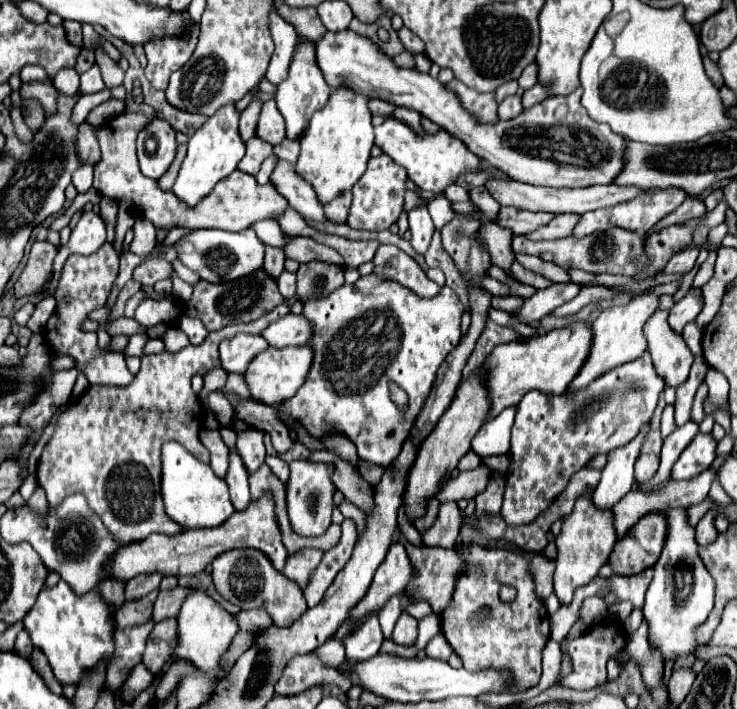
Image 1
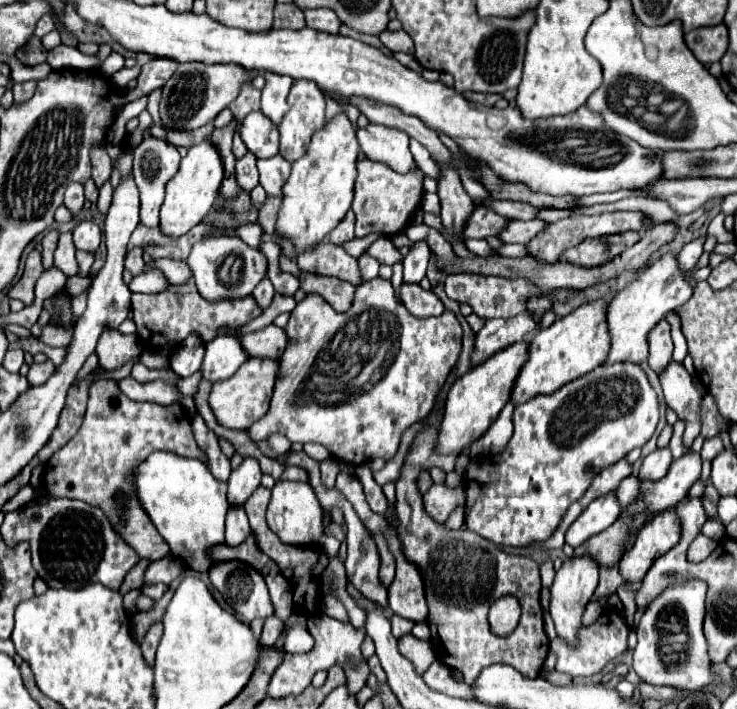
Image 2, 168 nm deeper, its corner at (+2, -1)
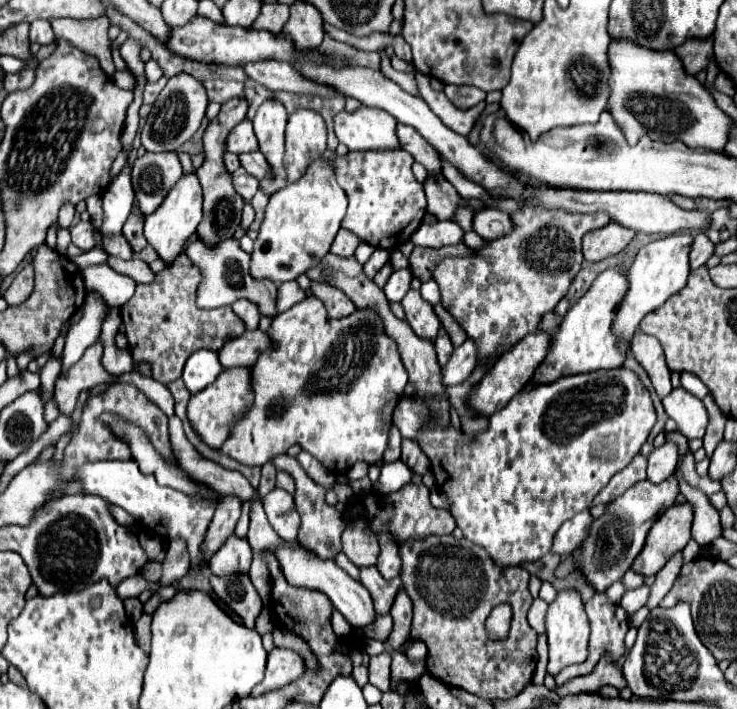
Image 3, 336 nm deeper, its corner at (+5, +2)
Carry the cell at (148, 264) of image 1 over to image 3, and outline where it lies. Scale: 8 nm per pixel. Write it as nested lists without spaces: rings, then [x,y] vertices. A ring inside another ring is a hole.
[[[111,235],[111,237],[103,237],[103,249],[119,259],[131,259],[133,253],[127,245],[127,239],[123,235]]]

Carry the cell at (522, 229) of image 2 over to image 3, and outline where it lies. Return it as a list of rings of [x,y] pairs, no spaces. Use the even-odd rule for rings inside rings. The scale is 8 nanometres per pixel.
[[[483,207],[473,213],[473,229],[485,241],[493,241],[511,231],[511,219],[505,211],[499,211],[493,207]]]

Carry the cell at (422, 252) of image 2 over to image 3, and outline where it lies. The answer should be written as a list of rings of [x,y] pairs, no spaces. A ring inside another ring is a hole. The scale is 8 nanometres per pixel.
[[[401,269],[401,271],[395,271],[387,285],[383,287],[383,293],[387,297],[389,303],[395,303],[395,301],[401,301],[403,295],[409,291],[409,285],[411,285],[411,273],[407,273],[407,269]]]

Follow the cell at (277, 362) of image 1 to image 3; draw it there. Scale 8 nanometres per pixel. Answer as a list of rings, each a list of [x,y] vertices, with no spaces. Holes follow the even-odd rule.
[[[225,369],[209,387],[191,395],[187,403],[187,419],[193,431],[199,435],[199,439],[207,443],[211,449],[217,449],[217,445],[223,443],[223,437],[227,437],[227,429],[231,429],[231,421],[235,421],[235,417],[241,417],[247,411],[247,405],[251,405],[249,377],[249,369]]]

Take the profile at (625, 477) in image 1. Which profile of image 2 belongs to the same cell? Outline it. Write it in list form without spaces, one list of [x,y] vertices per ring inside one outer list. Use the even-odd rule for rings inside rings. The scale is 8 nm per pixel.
[[[610,490],[608,494],[596,498],[578,518],[576,522],[568,528],[566,532],[566,544],[570,544],[572,548],[578,548],[580,544],[584,544],[590,536],[606,530],[606,526],[610,526],[616,516],[620,514],[620,504],[616,498],[616,490]]]

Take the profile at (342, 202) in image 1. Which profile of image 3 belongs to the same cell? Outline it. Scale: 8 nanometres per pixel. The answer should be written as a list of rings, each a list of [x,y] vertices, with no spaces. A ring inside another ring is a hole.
[[[341,229],[341,231],[337,233],[333,245],[331,245],[331,253],[333,253],[333,255],[339,255],[339,257],[351,257],[351,255],[355,253],[355,249],[357,249],[359,243],[361,243],[359,237],[355,237],[355,235],[353,235],[351,231],[347,231],[347,229]]]

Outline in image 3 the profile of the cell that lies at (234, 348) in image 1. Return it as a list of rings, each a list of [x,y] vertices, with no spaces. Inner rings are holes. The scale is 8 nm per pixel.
[[[201,349],[201,351],[195,351],[187,359],[181,379],[183,379],[185,387],[189,389],[189,393],[199,393],[207,385],[211,385],[221,371],[223,369],[219,365],[217,353],[211,353],[207,349]]]

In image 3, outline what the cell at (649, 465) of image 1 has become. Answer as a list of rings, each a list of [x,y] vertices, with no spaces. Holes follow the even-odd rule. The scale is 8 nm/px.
[[[667,441],[663,447],[653,449],[649,455],[649,467],[647,467],[647,479],[651,483],[663,483],[675,473],[677,465],[677,445]]]

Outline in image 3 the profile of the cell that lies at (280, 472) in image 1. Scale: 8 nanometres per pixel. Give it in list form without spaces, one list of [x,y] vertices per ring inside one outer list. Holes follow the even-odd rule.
[[[245,502],[242,504],[241,516],[234,530],[234,534],[239,538],[246,538],[249,529],[249,513],[250,513],[250,503]]]

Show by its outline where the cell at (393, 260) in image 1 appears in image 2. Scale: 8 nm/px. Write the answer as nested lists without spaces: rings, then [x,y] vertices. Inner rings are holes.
[[[406,284],[400,286],[400,300],[414,316],[438,316],[444,312],[442,300],[432,290],[422,290],[420,284]]]

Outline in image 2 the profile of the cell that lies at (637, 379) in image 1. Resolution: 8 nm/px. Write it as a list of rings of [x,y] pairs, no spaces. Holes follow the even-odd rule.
[[[618,362],[618,364],[612,364],[612,366],[598,366],[596,370],[588,372],[586,376],[562,386],[554,394],[538,394],[538,396],[530,398],[528,402],[524,402],[524,404],[514,408],[512,420],[514,420],[514,436],[510,438],[506,450],[502,454],[498,454],[498,456],[480,458],[480,460],[472,462],[470,468],[468,468],[468,476],[466,476],[466,494],[468,494],[466,526],[472,532],[480,534],[482,538],[488,538],[488,540],[504,544],[504,546],[528,546],[534,540],[546,540],[546,536],[550,536],[550,532],[554,532],[554,526],[560,524],[566,508],[574,500],[578,500],[578,496],[582,496],[582,492],[590,486],[590,482],[594,478],[594,472],[600,472],[606,464],[614,464],[614,462],[622,460],[630,450],[642,448],[650,440],[650,436],[654,434],[656,424],[658,424],[658,400],[656,400],[654,388],[648,382],[646,372],[638,364],[634,364],[634,362]]]

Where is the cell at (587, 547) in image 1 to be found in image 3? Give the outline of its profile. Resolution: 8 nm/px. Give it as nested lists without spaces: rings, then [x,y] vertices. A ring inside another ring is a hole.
[[[561,591],[557,599],[549,605],[547,611],[547,643],[549,643],[549,665],[547,673],[557,675],[567,665],[577,665],[587,659],[587,641],[589,641],[589,621],[583,613],[581,597],[575,591]]]

